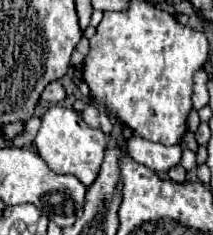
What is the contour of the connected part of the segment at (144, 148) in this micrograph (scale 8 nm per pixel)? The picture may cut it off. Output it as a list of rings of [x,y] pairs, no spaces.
[[[134,134],[128,140],[128,152],[138,164],[144,164],[156,172],[168,172],[172,166],[180,164],[180,158],[182,158],[182,146],[156,144],[156,142],[144,140],[138,134]]]

